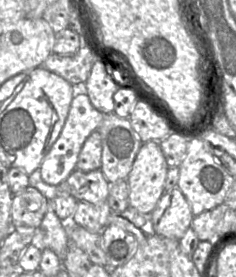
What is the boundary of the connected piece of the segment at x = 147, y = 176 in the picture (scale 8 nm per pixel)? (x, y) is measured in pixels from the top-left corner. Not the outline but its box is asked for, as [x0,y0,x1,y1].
[126,141,168,215]

